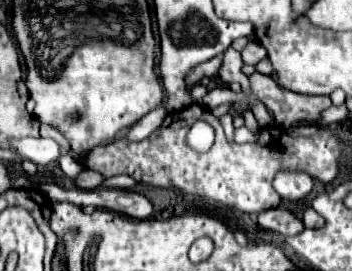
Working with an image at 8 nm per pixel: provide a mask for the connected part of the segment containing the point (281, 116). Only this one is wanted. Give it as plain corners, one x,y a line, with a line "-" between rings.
259,72
251,74
251,92
275,114
277,126
285,130
299,120
305,120
311,124
319,122
321,112
331,106
329,96
293,94
285,88
279,88
279,84
271,76
263,76

